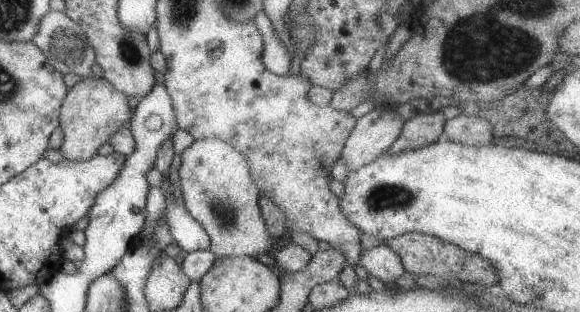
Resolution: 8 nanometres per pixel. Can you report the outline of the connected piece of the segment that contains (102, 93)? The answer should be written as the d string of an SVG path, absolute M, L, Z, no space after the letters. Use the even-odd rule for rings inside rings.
M93 75L82 78L69 88L60 105L58 126L62 142L58 150L63 158L87 161L97 154L97 149L121 128L129 127L134 109L127 104L127 96L117 91L105 78Z

